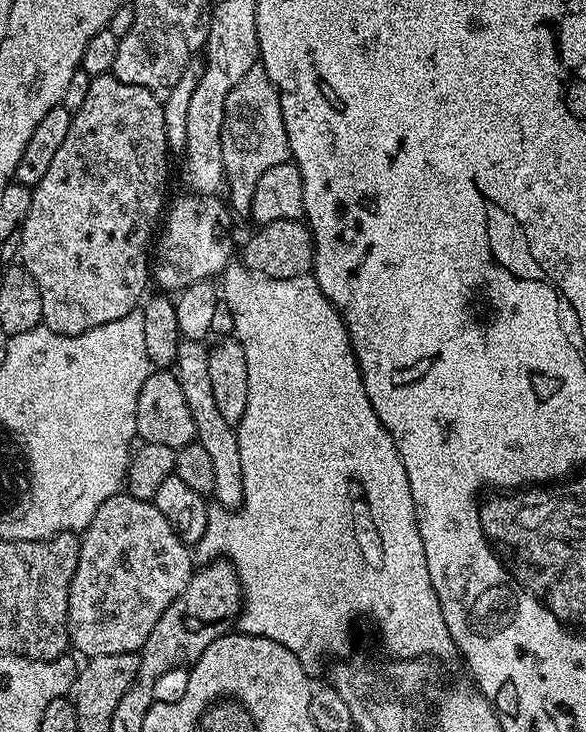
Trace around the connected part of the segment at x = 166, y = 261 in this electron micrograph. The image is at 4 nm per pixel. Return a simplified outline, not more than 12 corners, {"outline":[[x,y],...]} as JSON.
{"outline":[[184,194],[162,220],[150,268],[161,289],[229,267],[230,208]]}

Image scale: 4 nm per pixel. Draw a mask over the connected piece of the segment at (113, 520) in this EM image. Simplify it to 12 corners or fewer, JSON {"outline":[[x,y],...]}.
{"outline":[[106,498],[80,536],[68,638],[139,653],[194,571],[153,501]]}

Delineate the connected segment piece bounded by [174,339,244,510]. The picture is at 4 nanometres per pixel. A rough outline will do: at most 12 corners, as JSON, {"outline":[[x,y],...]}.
{"outline":[[181,339],[174,371],[195,443],[214,465],[214,500],[244,507],[236,429],[222,419],[208,348]]}

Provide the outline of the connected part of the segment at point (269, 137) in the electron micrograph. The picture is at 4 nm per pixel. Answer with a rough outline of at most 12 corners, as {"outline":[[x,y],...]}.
{"outline":[[258,62],[230,90],[222,162],[231,211],[289,156],[280,92]]}

